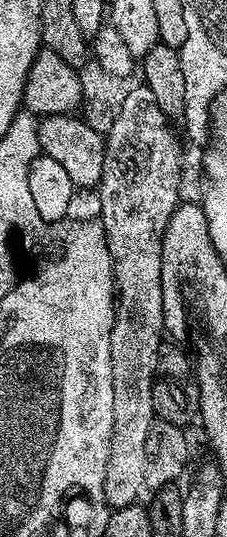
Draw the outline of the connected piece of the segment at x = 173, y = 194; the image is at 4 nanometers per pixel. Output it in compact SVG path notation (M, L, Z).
M136 85L122 102L121 113L105 136L105 165L103 179L99 182L99 211L103 232L109 245L111 264L115 274L115 321L111 334L111 363L113 365L113 437L111 438L111 462L107 464L105 497L112 509L134 504L139 494L144 494L143 482L147 476L147 442L149 429L156 421L153 409L153 385L163 326L163 302L161 301L161 253L165 229L169 217L179 208L179 182L183 179L183 151L175 136L172 120L161 113L157 97L149 93L146 85Z

